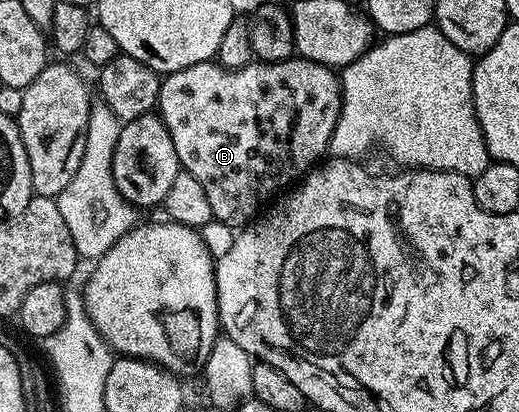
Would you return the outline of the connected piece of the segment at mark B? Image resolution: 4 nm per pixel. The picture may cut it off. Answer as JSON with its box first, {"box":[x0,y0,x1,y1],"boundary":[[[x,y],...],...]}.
{"box":[156,56,342,228],"boundary":[[[295,56],[283,62],[255,60],[249,66],[239,70],[230,70],[226,66],[218,65],[217,61],[211,60],[192,64],[188,68],[165,75],[161,79],[161,84],[156,110],[172,136],[172,144],[176,144],[178,165],[192,176],[196,176],[196,180],[200,180],[200,185],[204,188],[204,196],[208,196],[208,204],[212,204],[215,219],[226,222],[233,228],[241,228],[247,225],[259,213],[260,207],[258,205],[269,194],[275,193],[274,195],[277,195],[283,188],[289,187],[295,180],[301,179],[323,157],[321,154],[327,153],[330,137],[336,128],[336,120],[342,111],[342,83],[339,75],[331,67],[321,66],[318,62],[313,62],[301,56]]]}

